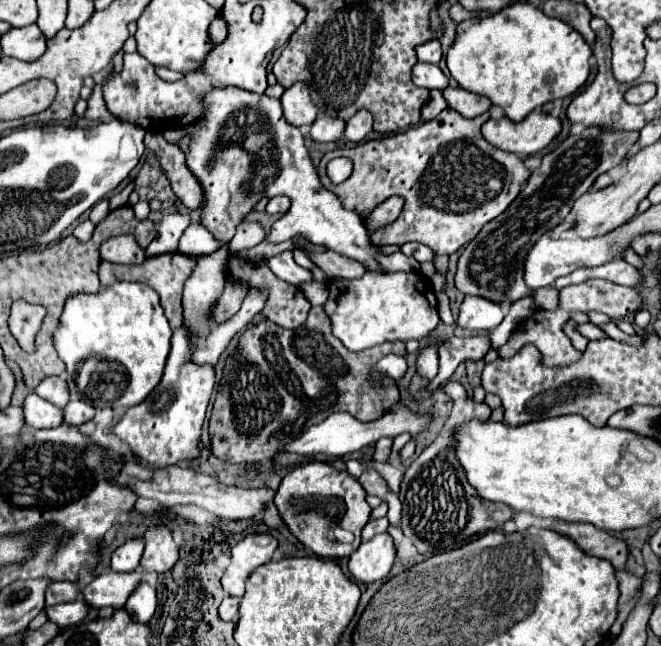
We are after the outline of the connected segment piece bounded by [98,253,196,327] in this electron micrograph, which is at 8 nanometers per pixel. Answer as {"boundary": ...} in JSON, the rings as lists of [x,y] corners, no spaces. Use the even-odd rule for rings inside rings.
{"boundary":[[[166,253],[166,255],[158,255],[158,257],[146,257],[146,261],[142,265],[114,265],[114,263],[102,261],[98,275],[100,275],[100,283],[104,287],[112,285],[114,281],[140,281],[140,283],[150,285],[160,295],[160,303],[166,311],[170,325],[178,327],[182,323],[182,303],[180,303],[182,287],[184,287],[184,281],[194,271],[194,267],[196,267],[196,261],[192,257],[182,255],[182,253]]]}

